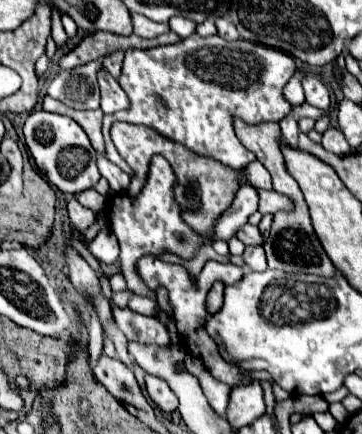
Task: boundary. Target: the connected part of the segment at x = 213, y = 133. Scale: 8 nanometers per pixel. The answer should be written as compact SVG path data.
M191 34L189 38L181 40L179 44L165 44L151 50L127 50L119 84L123 86L125 94L131 100L131 108L123 112L115 112L105 116L103 122L103 138L105 138L105 158L113 164L117 164L123 172L129 172L125 160L117 154L115 148L111 148L109 128L117 118L129 118L131 124L145 124L161 132L163 136L187 146L189 150L211 156L233 170L241 170L249 162L255 160L255 154L249 152L239 138L233 132L233 120L241 118L247 124L261 124L261 122L279 122L283 116L291 112L291 104L283 98L283 86L289 82L289 78L295 74L297 66L293 56L279 52L275 48L267 48L261 44L253 44L247 40L237 42L225 42L221 36L197 36Z

